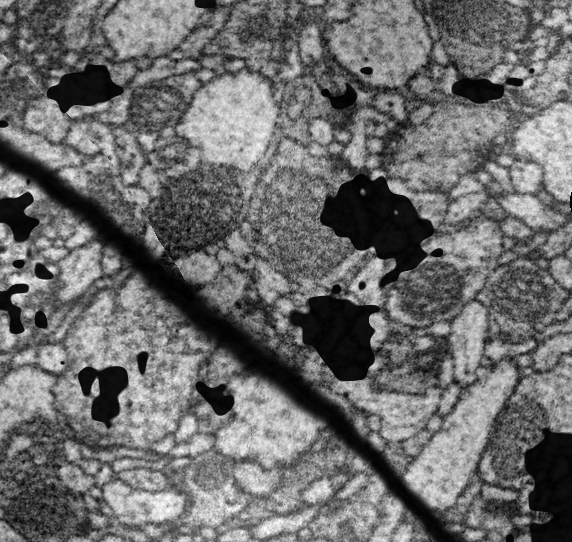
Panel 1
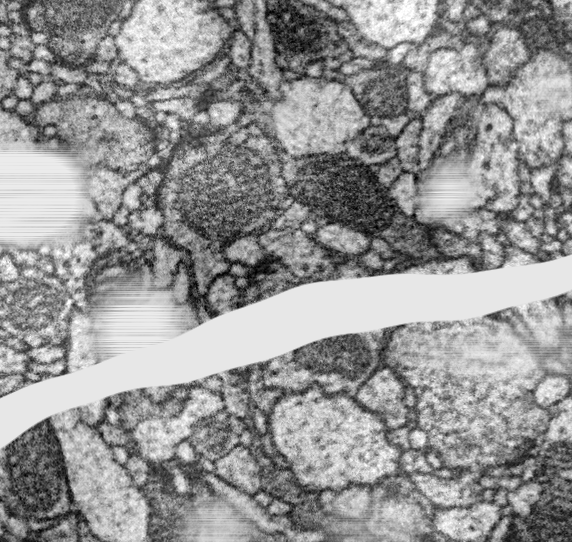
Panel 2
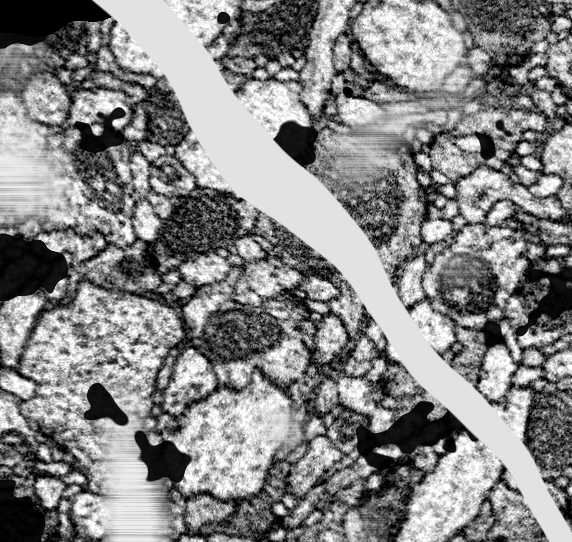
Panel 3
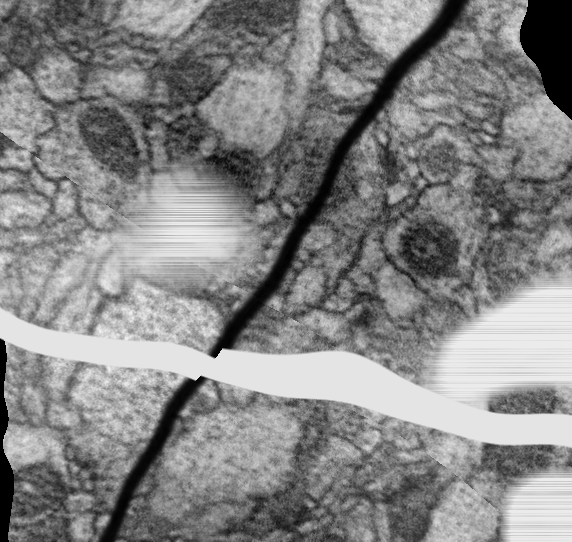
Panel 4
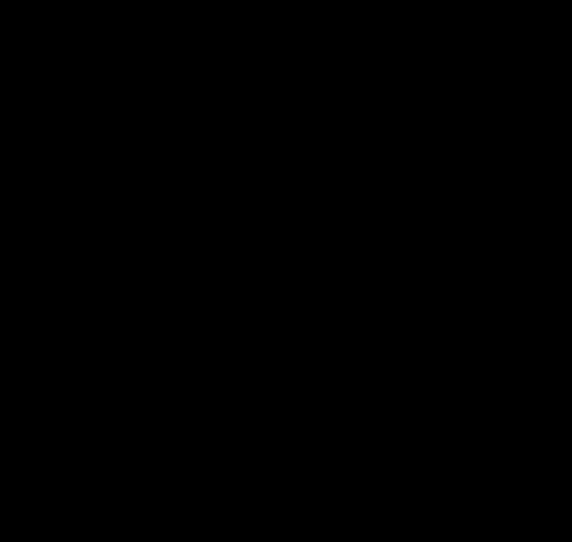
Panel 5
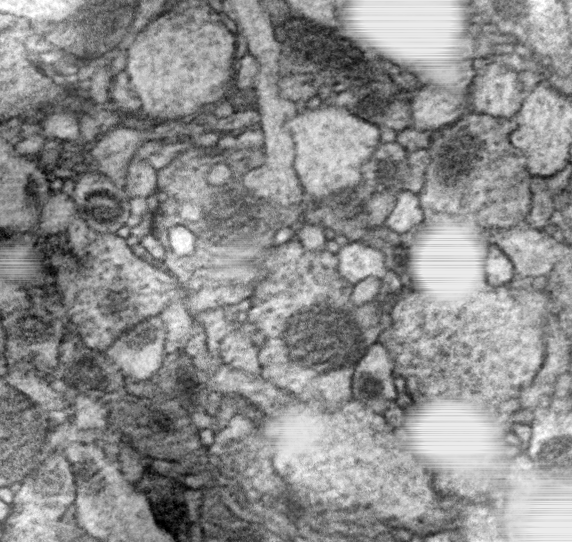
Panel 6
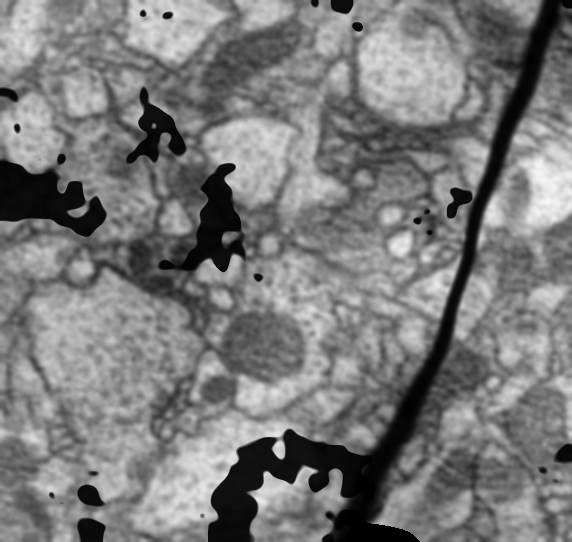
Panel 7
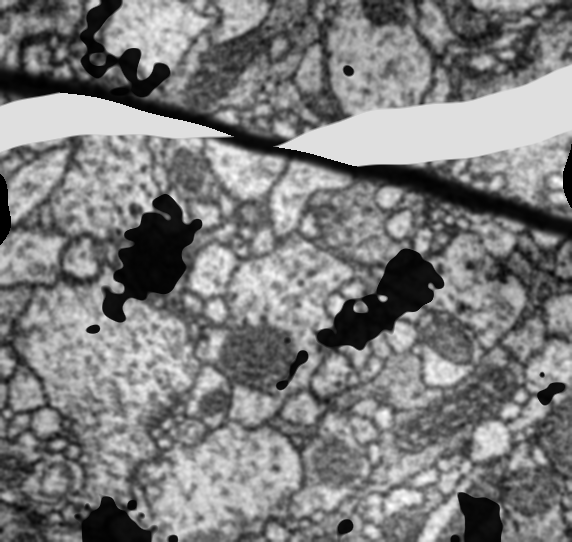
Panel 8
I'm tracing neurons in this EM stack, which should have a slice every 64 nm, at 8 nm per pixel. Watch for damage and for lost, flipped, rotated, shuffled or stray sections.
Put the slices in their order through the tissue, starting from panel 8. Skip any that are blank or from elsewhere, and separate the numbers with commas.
8, 7, 6, 4, 3, 2, 1

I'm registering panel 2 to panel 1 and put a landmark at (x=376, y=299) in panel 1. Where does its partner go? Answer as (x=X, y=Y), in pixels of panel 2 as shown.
(x=156, y=272)

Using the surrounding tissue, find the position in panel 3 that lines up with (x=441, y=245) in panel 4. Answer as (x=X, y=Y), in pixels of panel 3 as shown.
(x=479, y=281)

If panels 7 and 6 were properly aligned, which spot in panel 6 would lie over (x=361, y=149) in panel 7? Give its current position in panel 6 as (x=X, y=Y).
(x=223, y=144)

